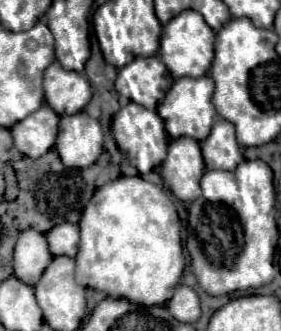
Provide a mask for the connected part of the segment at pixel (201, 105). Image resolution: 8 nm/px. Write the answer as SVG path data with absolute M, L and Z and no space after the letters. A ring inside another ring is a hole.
M208 76L198 78L198 80L178 78L172 84L172 88L166 92L166 98L158 106L158 114L164 120L164 128L166 128L168 136L170 138L188 136L198 142L208 138L212 124L214 124L214 116L216 116L216 108L212 104L212 94L214 94L214 82Z

